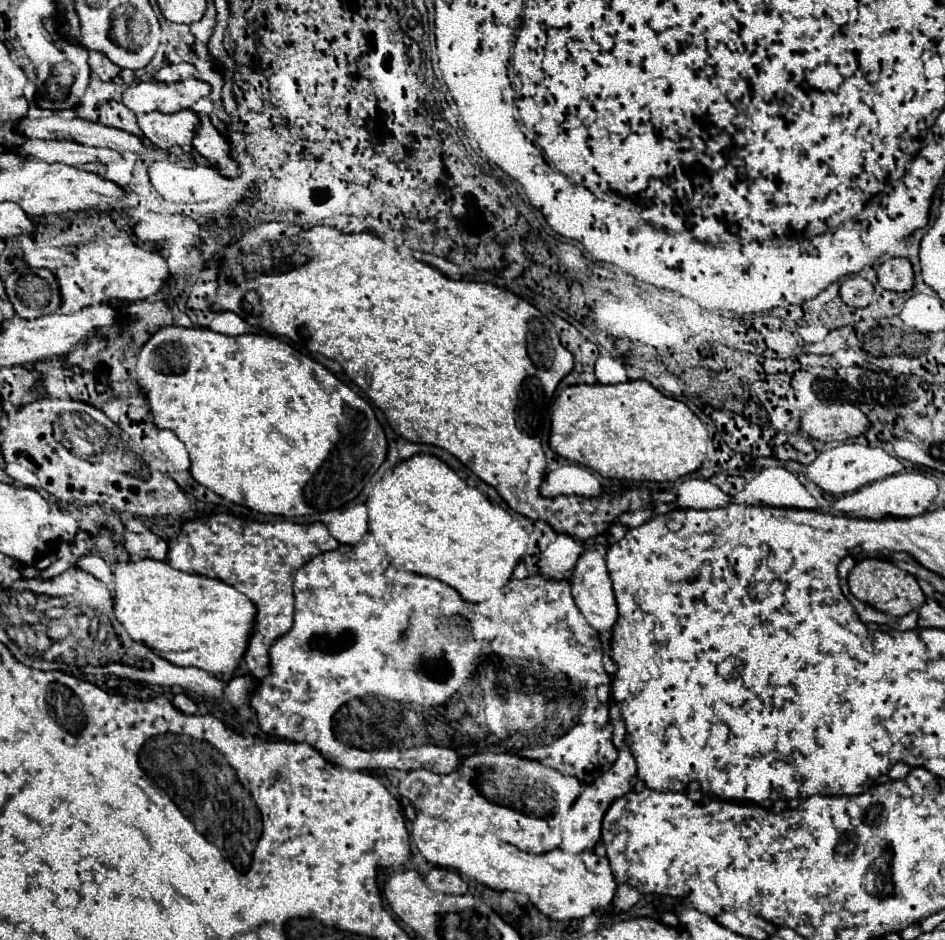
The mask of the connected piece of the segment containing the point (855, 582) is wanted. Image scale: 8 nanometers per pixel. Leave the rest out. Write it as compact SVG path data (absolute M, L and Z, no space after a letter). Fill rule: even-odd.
M866 557L859 561L849 575L849 587L851 587L851 593L859 601L865 601L871 607L875 607L883 613L895 615L895 617L905 615L909 611L915 611L925 599L917 581L907 571L903 571L896 564L881 558Z

